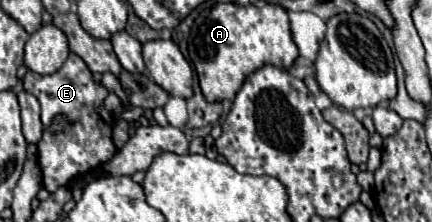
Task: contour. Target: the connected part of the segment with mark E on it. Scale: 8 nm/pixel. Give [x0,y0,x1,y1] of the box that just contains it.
[22,53,116,193]

